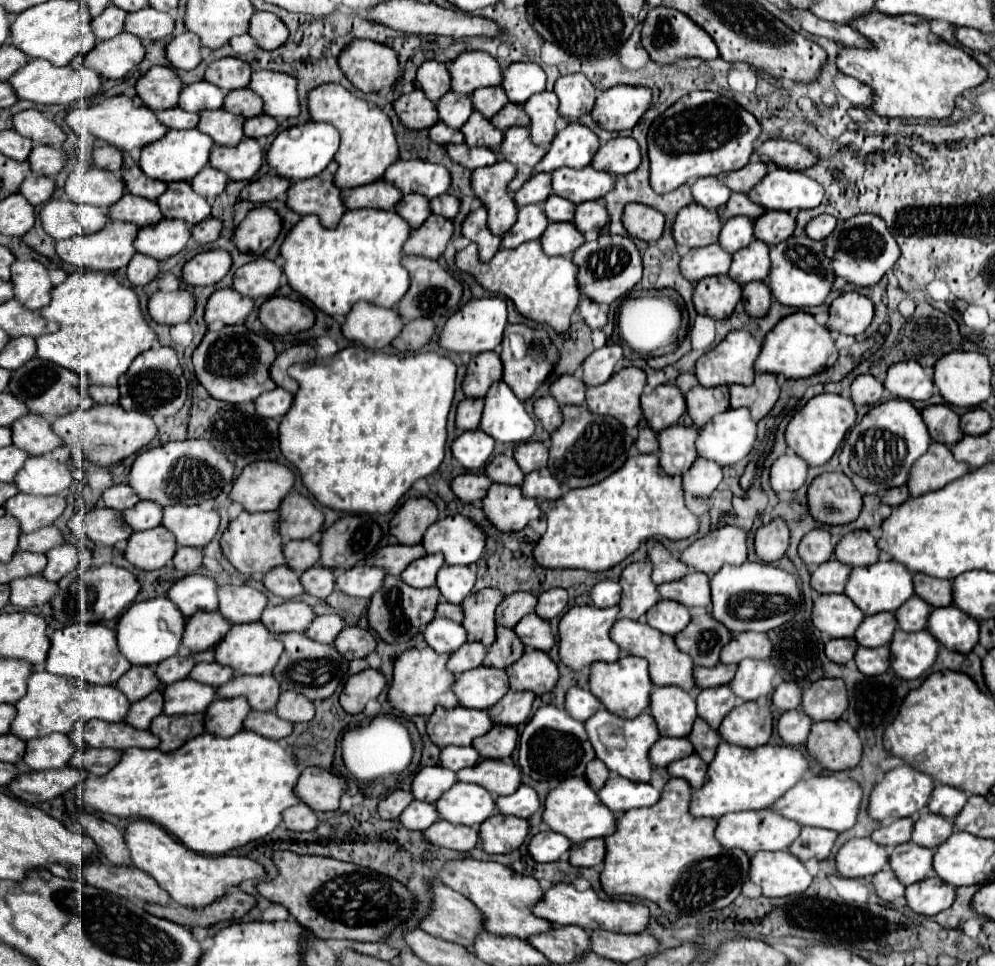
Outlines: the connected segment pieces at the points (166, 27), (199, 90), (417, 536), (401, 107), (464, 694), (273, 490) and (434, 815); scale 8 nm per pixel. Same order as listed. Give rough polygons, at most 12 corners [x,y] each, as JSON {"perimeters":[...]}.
{"perimeters":[[[144,7],[124,31],[144,43],[170,37],[174,19],[166,11]],[[208,81],[184,87],[178,105],[222,109],[226,91]],[[410,497],[390,521],[402,545],[418,545],[436,523],[428,497]],[[422,89],[400,95],[394,109],[410,129],[438,123],[436,105]],[[504,669],[462,673],[454,693],[462,707],[490,709],[510,691]],[[276,461],[248,465],[232,501],[278,511],[294,473]],[[412,801],[400,815],[406,829],[424,831],[438,819],[436,805]]]}

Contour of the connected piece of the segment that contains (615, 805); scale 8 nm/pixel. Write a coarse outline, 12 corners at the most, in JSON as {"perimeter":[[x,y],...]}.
{"perimeter":[[612,775],[598,791],[612,811],[650,807],[660,791]]}

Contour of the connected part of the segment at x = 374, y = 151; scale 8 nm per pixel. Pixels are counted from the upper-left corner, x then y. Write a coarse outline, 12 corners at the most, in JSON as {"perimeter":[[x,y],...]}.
{"perimeter":[[342,85],[310,91],[340,131],[336,185],[380,181],[400,159],[390,117]]}

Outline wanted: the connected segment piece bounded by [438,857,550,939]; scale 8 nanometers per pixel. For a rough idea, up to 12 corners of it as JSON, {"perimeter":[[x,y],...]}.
{"perimeter":[[478,859],[438,879],[470,899],[488,933],[528,939],[548,921],[534,877]]}

